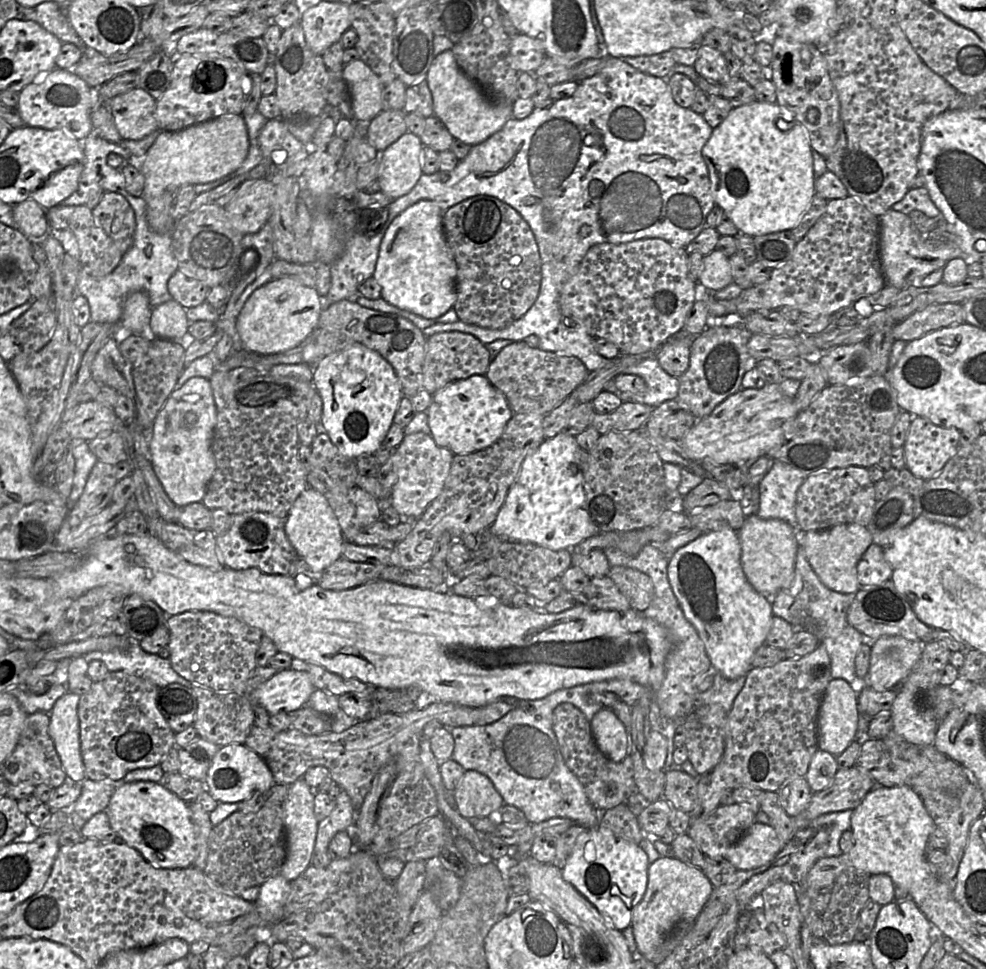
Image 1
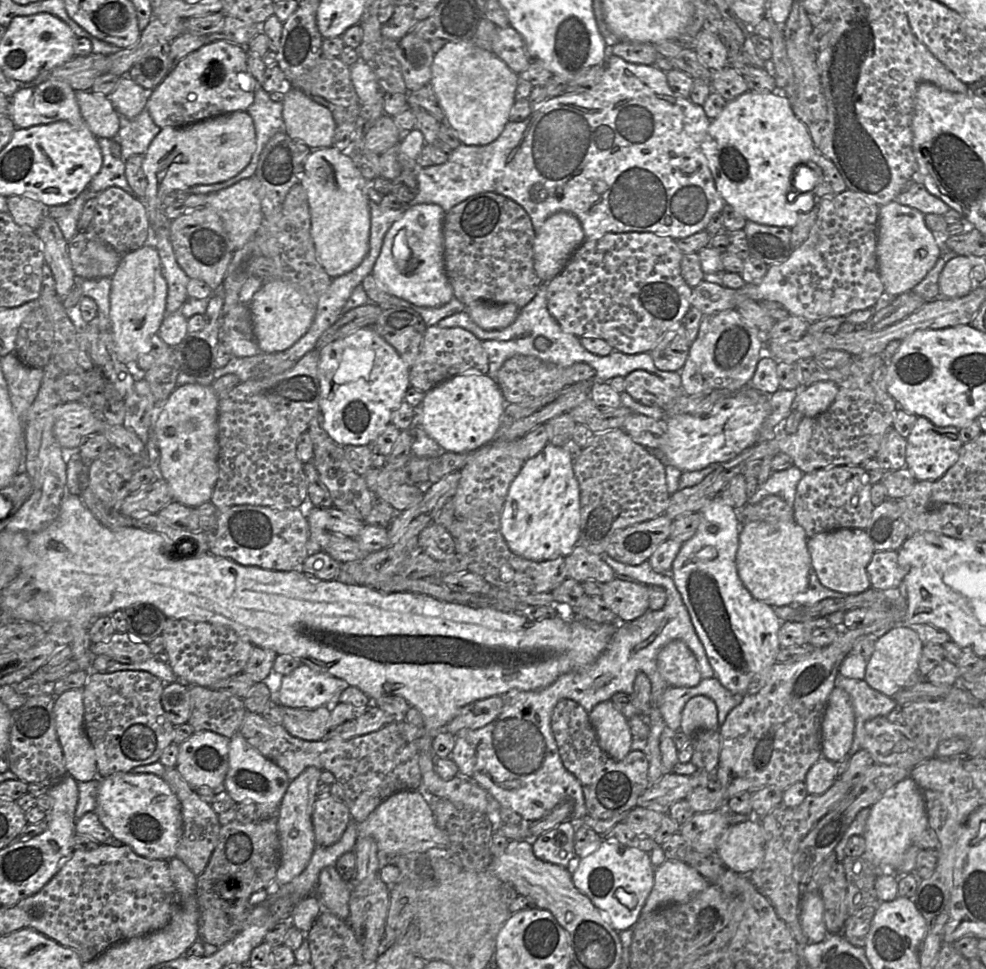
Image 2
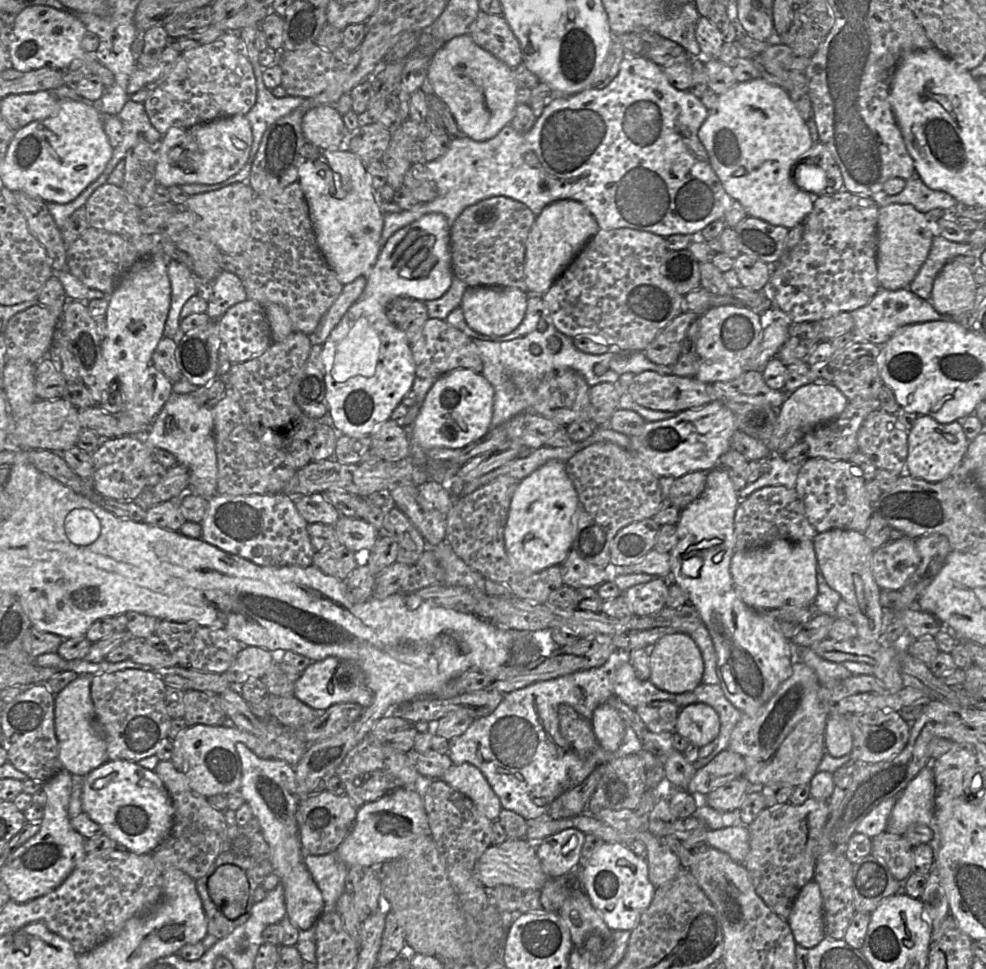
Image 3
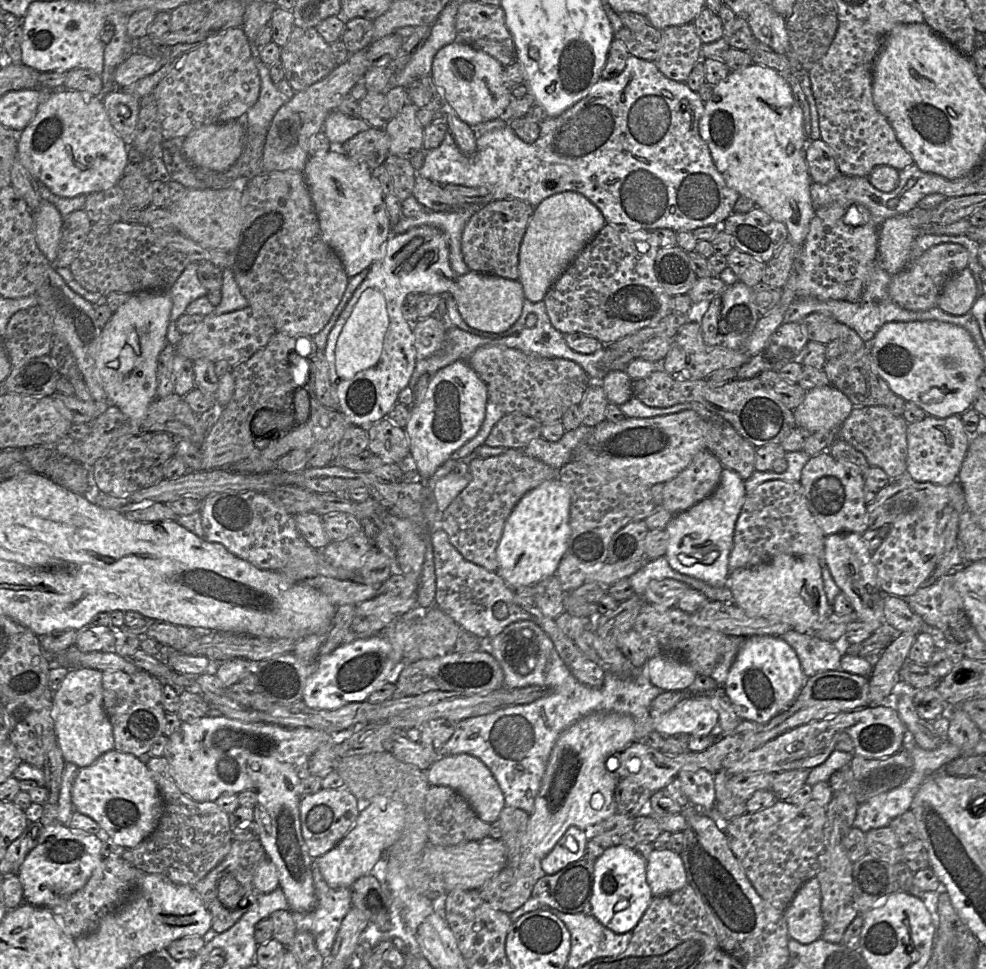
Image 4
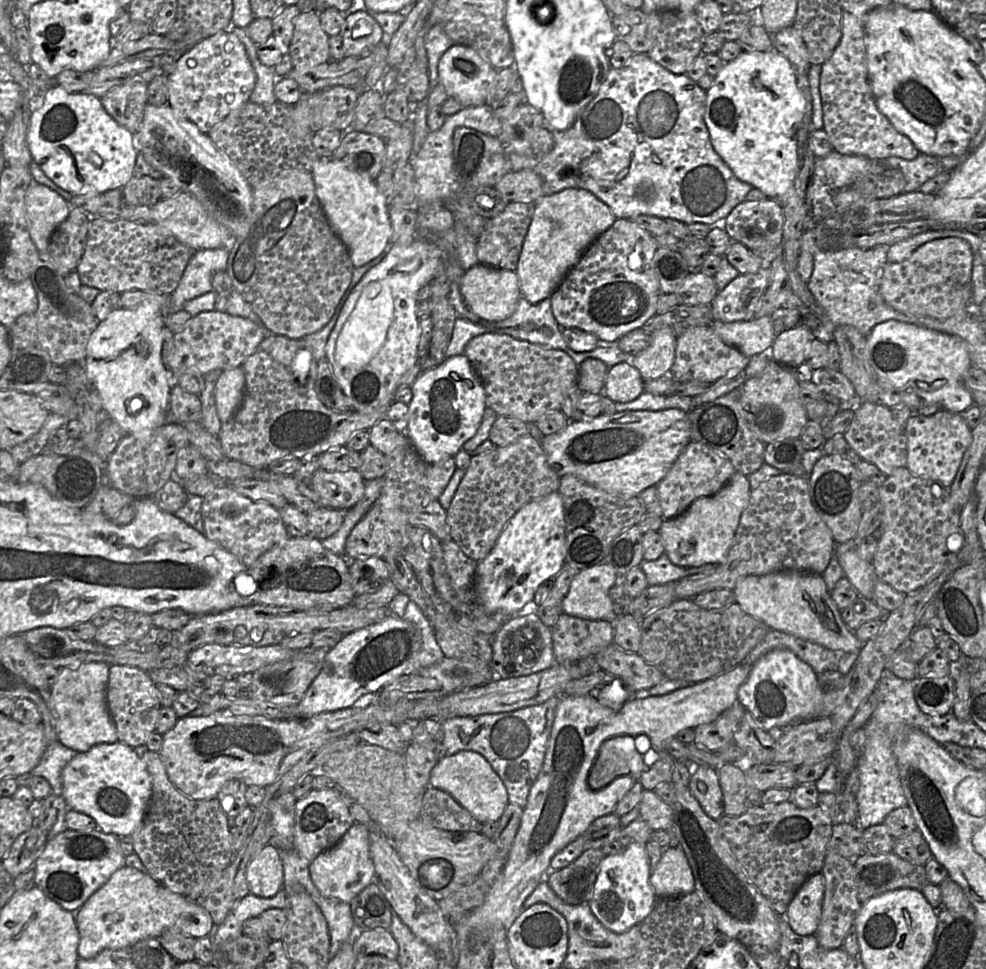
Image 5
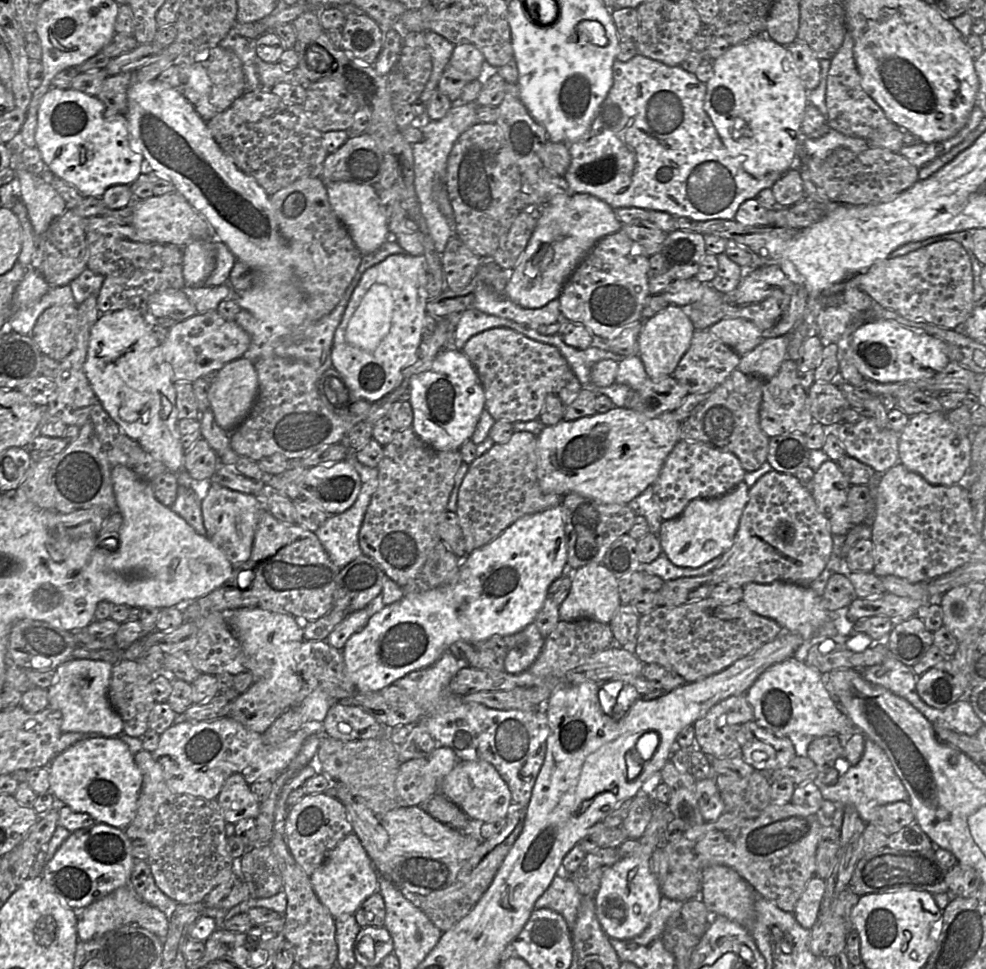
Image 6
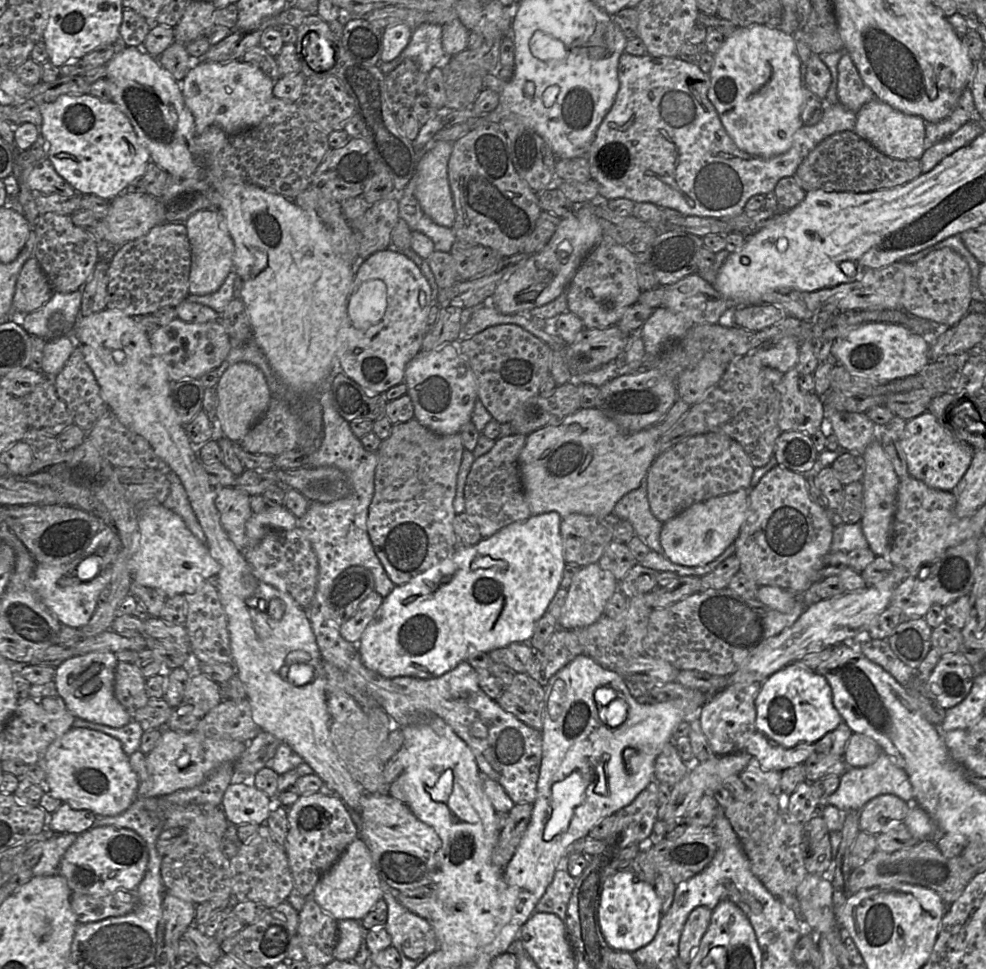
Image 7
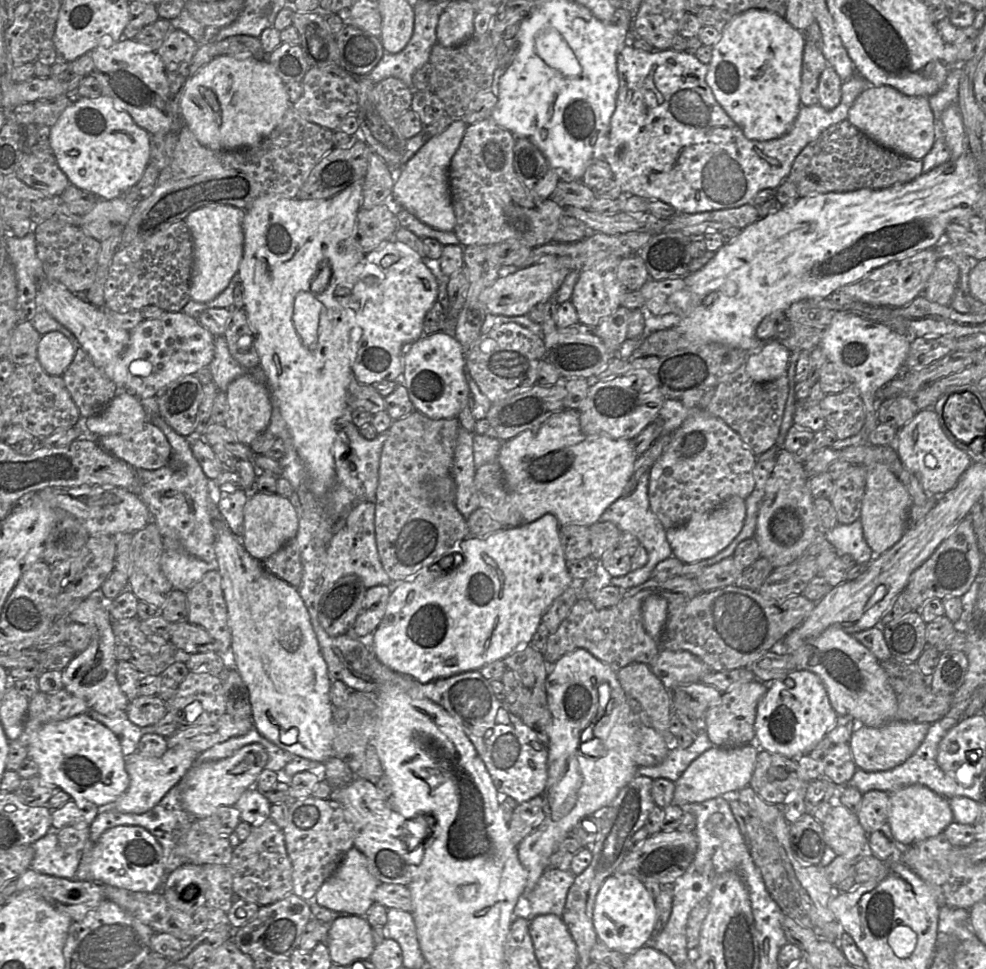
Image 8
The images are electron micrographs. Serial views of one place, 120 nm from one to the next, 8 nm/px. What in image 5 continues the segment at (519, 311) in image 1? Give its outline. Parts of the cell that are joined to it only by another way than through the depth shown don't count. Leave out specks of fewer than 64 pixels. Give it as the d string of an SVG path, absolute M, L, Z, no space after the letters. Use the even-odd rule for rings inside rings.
M510 202L505 209L487 222L477 237L478 263L503 270L516 271L523 242L535 209L535 203Z

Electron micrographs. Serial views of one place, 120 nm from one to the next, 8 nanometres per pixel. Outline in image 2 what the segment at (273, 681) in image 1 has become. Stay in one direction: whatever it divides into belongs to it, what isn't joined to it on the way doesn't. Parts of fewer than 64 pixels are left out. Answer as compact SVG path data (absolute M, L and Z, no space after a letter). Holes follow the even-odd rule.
M302 663L281 678L276 701L281 706L315 709L330 704L348 686L345 680Z

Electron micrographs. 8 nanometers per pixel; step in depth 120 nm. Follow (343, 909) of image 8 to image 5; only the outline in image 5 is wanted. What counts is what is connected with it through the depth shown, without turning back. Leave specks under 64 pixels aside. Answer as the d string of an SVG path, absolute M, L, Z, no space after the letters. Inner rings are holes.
M355 822L337 844L310 862L309 870L313 883L323 896L338 898L350 904L357 894L374 881L375 869L370 855L369 829Z

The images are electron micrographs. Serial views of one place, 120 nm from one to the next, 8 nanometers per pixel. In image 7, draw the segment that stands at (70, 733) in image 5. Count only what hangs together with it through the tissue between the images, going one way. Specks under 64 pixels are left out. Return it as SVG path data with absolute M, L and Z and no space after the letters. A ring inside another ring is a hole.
M95 651L73 656L55 669L53 681L57 693L74 717L113 728L123 727L130 722L130 715L114 694L113 685L117 663L115 653Z

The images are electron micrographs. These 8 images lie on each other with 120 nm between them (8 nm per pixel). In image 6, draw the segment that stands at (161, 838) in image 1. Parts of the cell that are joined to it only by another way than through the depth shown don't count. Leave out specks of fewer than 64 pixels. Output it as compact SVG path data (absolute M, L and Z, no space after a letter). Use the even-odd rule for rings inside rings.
M119 737L81 740L56 755L49 764L49 792L58 804L88 813L96 823L126 829L136 815L142 773L129 747Z

